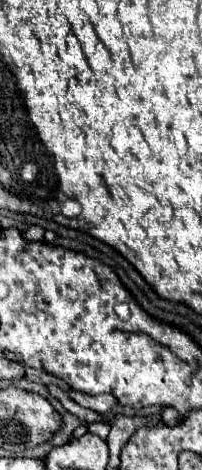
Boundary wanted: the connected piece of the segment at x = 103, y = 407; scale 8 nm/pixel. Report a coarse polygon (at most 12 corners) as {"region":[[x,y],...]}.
{"region":[[69,389],[69,397],[81,407],[111,413],[113,395],[81,395]]}

